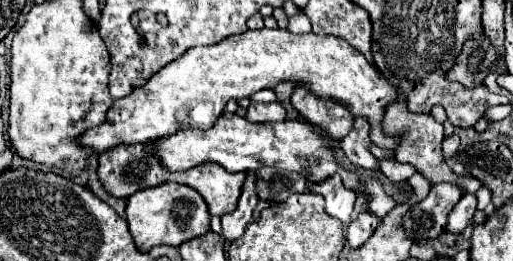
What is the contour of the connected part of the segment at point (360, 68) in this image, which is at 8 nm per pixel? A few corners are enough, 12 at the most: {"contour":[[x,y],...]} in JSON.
{"contour":[[287,29],[193,47],[79,135],[97,155],[209,129],[283,81],[369,117],[397,89],[345,39]]}

